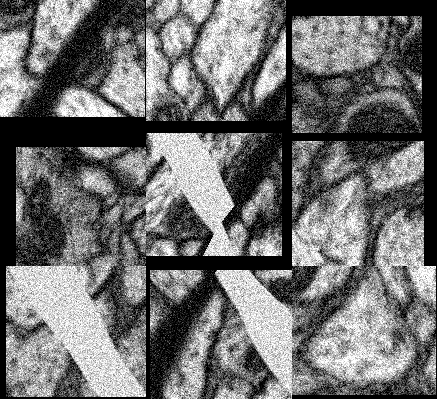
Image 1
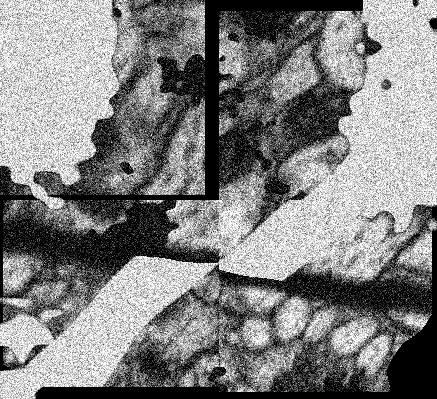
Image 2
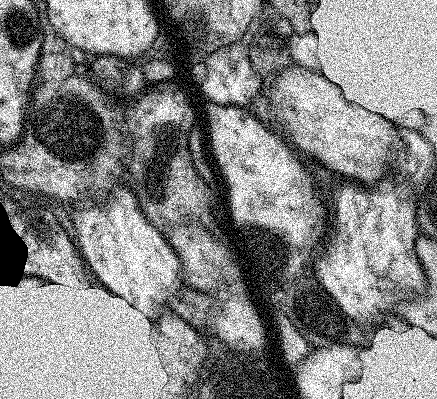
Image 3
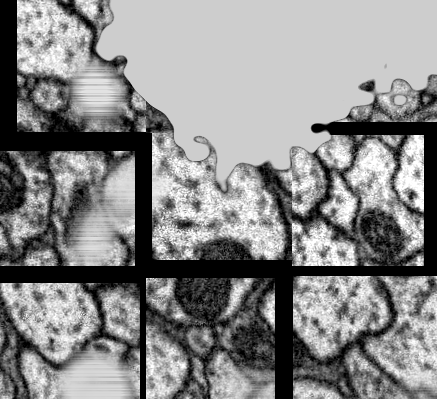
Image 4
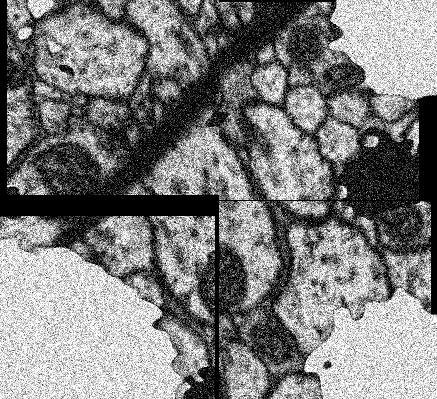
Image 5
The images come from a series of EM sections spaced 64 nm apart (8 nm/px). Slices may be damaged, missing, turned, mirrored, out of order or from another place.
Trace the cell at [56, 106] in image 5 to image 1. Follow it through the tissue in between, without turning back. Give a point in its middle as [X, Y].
[388, 76]

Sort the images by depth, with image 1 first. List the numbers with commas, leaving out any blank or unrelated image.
1, 2, 3, 4, 5

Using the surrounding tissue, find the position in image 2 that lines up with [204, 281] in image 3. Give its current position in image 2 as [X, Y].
[170, 45]

